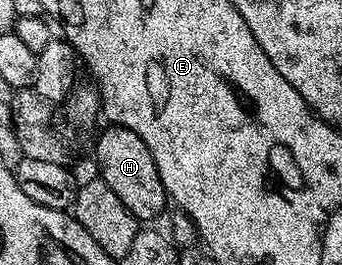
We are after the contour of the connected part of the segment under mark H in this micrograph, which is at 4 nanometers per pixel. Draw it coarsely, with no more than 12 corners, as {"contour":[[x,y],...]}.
{"contour":[[104,126],[98,174],[140,221],[169,196],[153,153],[124,127]]}

